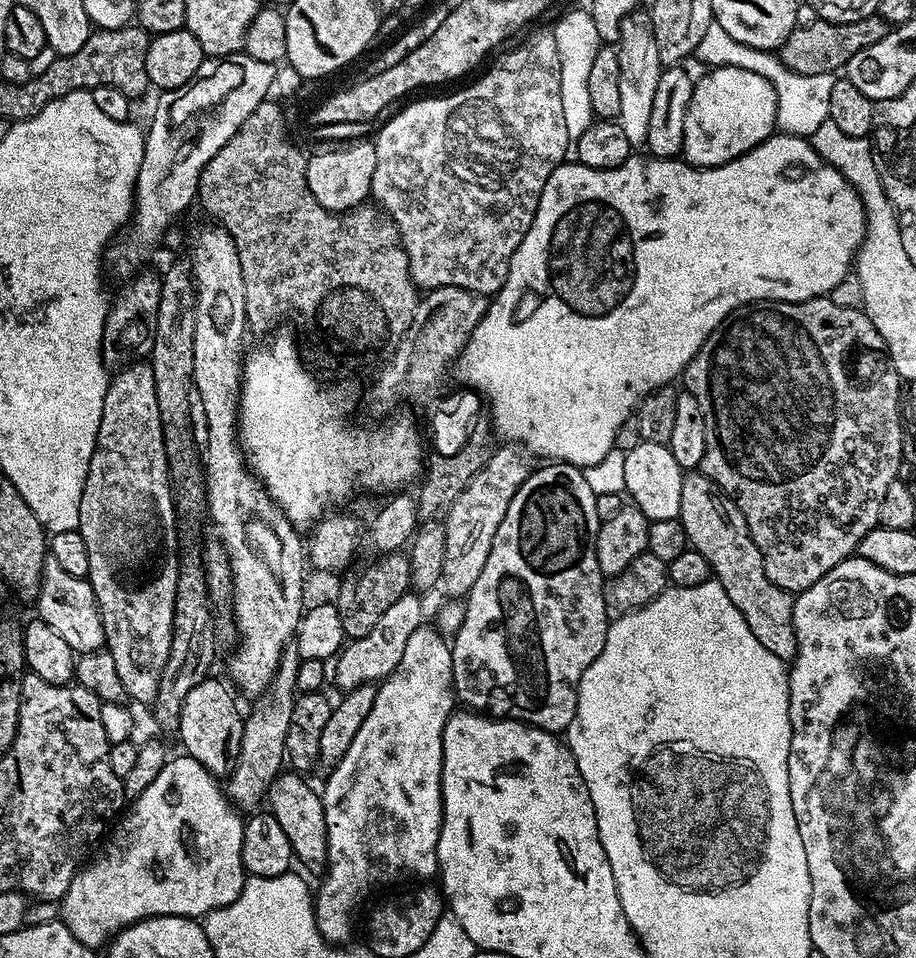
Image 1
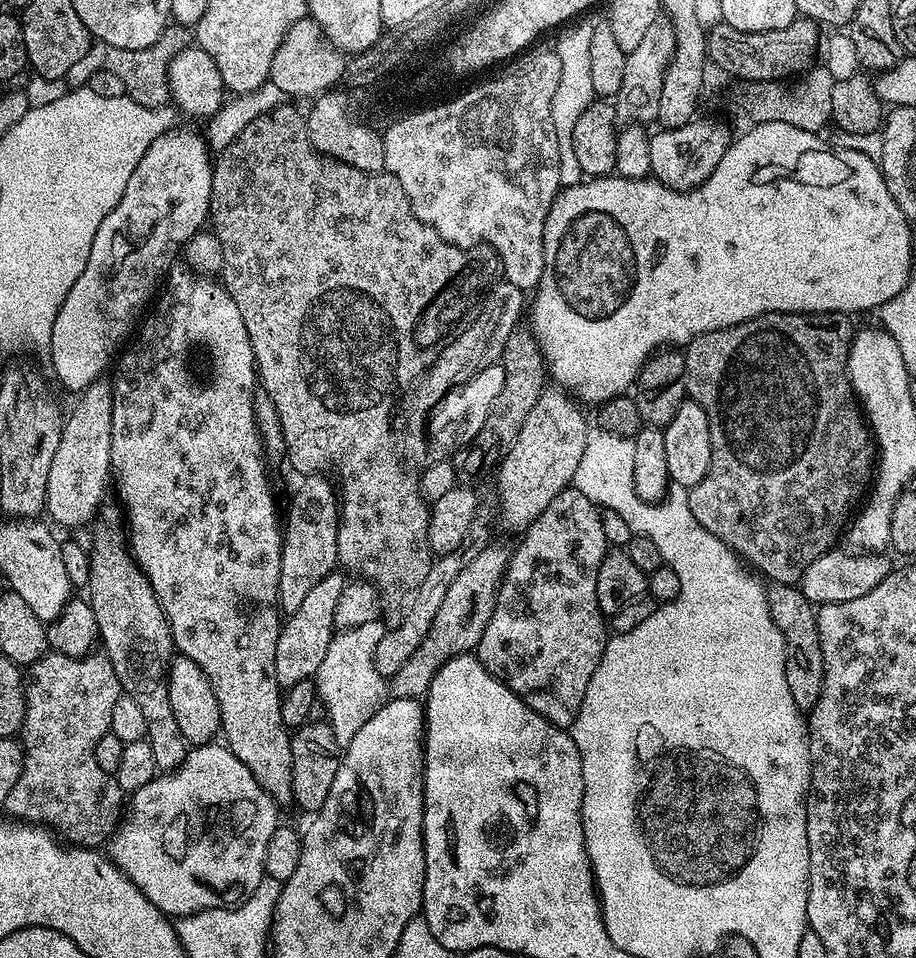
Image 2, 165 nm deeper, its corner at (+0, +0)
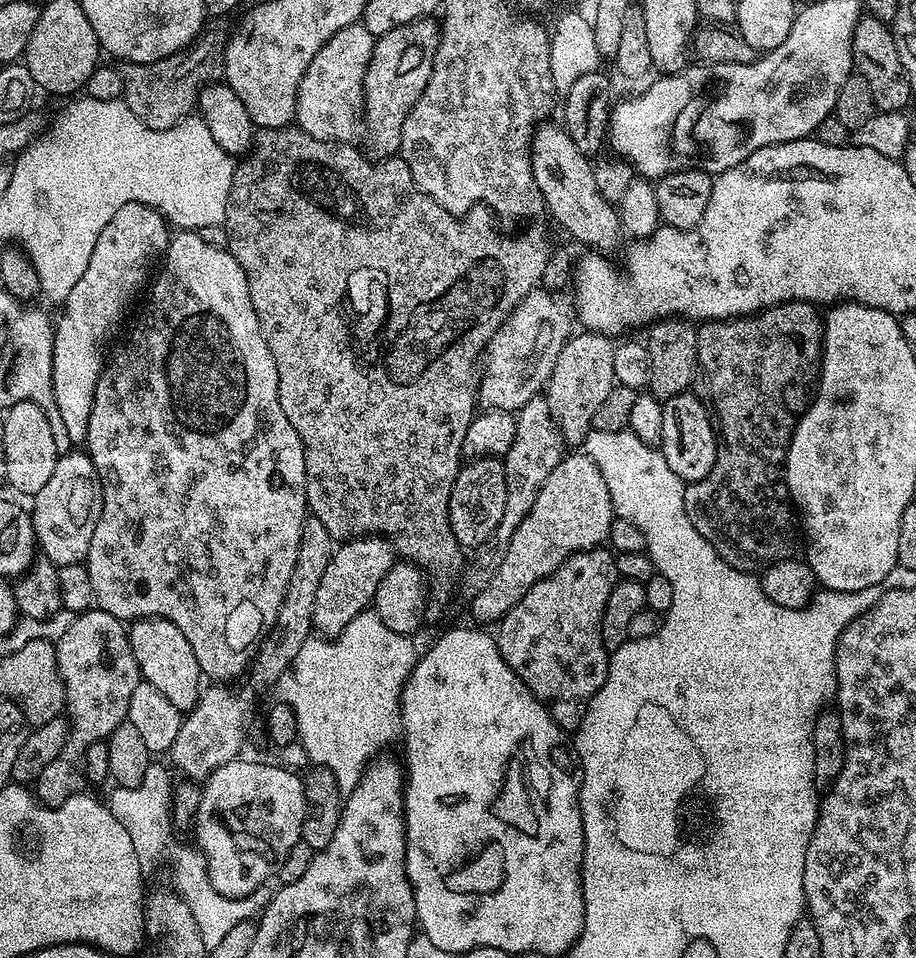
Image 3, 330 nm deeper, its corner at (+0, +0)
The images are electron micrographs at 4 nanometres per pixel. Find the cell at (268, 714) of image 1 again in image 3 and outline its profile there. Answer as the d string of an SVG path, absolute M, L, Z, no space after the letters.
M362 536L343 541L335 549L319 583L312 614L313 629L321 637L334 638L354 622L358 613L365 611L375 601L378 582L397 563L398 557L391 540L383 536Z

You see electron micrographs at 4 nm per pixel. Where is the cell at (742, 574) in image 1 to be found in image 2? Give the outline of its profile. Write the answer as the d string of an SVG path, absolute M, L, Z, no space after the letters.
M772 582L767 585L766 591L772 621L778 630L782 630L784 639L786 686L790 686L790 698L794 698L801 712L807 714L818 702L824 681L824 659L816 625L817 609L803 596L799 587Z

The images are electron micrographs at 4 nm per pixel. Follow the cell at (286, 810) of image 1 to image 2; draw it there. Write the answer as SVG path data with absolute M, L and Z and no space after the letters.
M176 266L167 273L163 288L164 297L160 301L157 299L155 301L156 309L154 309L154 304L151 311L143 317L142 323L131 341L132 349L128 353L125 351L119 357L120 365L118 365L118 360L115 365L115 368L117 367L116 376L114 375L112 380L114 408L110 414L110 458L112 459L114 484L116 480L116 488L120 491L121 502L119 501L119 503L126 513L126 539L133 560L146 574L146 578L162 606L164 617L168 619L175 651L179 655L198 662L198 666L202 666L202 674L206 674L206 678L210 678L214 698L218 698L220 732L223 743L236 755L238 762L242 762L246 766L246 770L250 770L253 778L272 795L272 799L276 801L277 805L291 805L293 803L292 755L290 754L292 738L290 729L282 722L282 710L280 709L282 690L277 684L274 674L274 646L278 644L278 634L282 623L277 603L282 516L281 513L276 513L276 496L272 493L272 484L268 481L267 470L264 469L266 445L256 423L256 405L254 395L252 396L252 391L255 388L257 391L258 388L256 359L252 353L250 338L246 334L246 322L242 318L242 313L238 310L234 298L223 283L212 278L197 278L191 268Z

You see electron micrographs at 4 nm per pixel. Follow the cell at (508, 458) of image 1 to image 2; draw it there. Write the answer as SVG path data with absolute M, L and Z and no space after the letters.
M545 390L538 402L534 402L526 422L522 422L522 430L518 430L514 442L503 453L495 473L500 516L506 527L517 530L527 528L557 494L572 484L590 431L590 420L584 417L583 410L564 390Z

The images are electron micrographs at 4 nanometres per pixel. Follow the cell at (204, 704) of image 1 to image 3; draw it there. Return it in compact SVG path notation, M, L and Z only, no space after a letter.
M150 616L131 621L128 628L130 650L134 650L134 662L138 662L143 683L152 684L162 698L167 698L181 714L192 711L199 702L202 693L202 673L190 642L182 635L182 630L174 622L162 619L161 616Z

